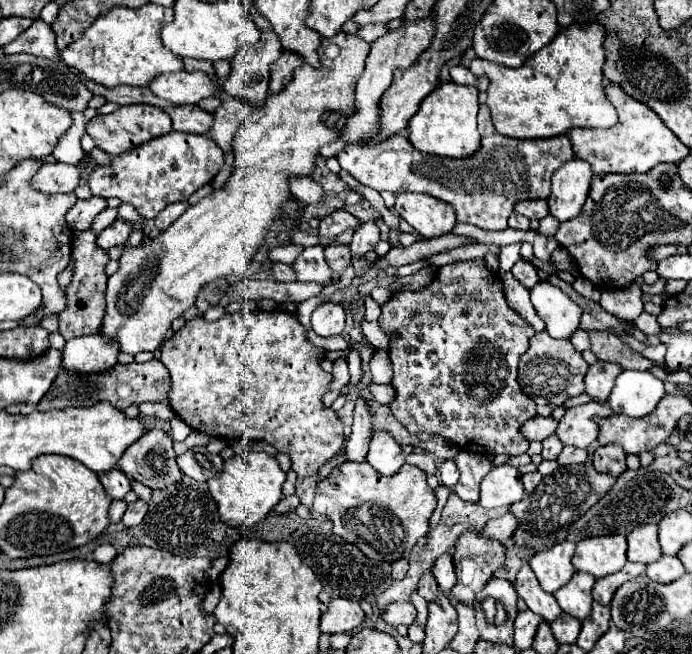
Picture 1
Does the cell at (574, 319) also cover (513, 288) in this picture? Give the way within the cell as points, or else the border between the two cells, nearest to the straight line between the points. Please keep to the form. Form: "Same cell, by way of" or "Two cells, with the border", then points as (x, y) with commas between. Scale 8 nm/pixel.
Two cells, with the border (529, 290), (530, 301), (532, 302), (532, 305), (534, 306), (536, 313), (544, 320), (545, 330)

